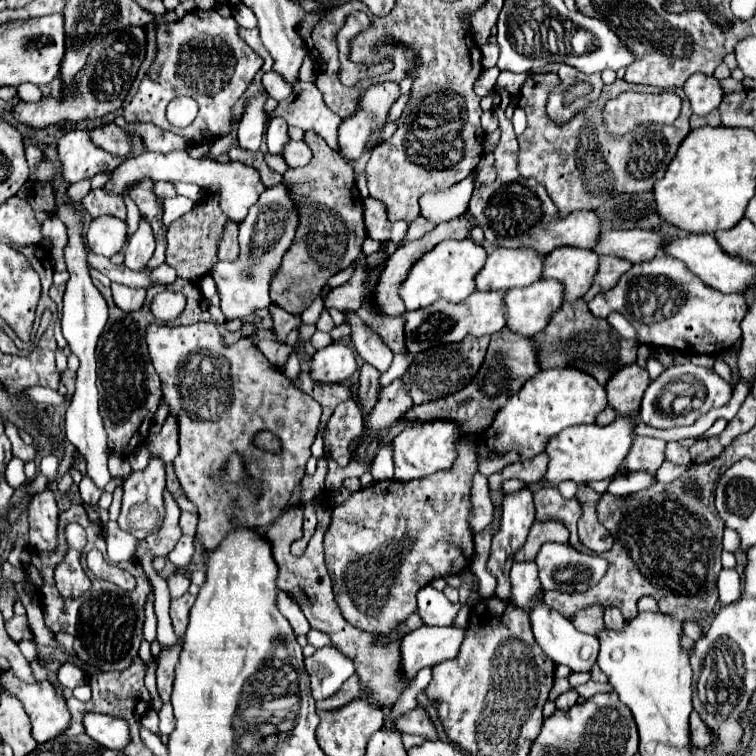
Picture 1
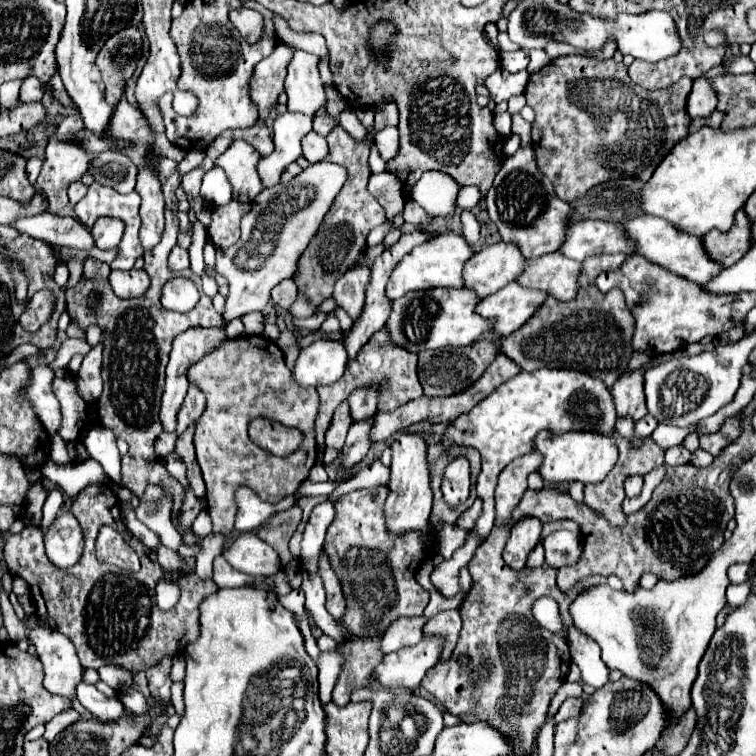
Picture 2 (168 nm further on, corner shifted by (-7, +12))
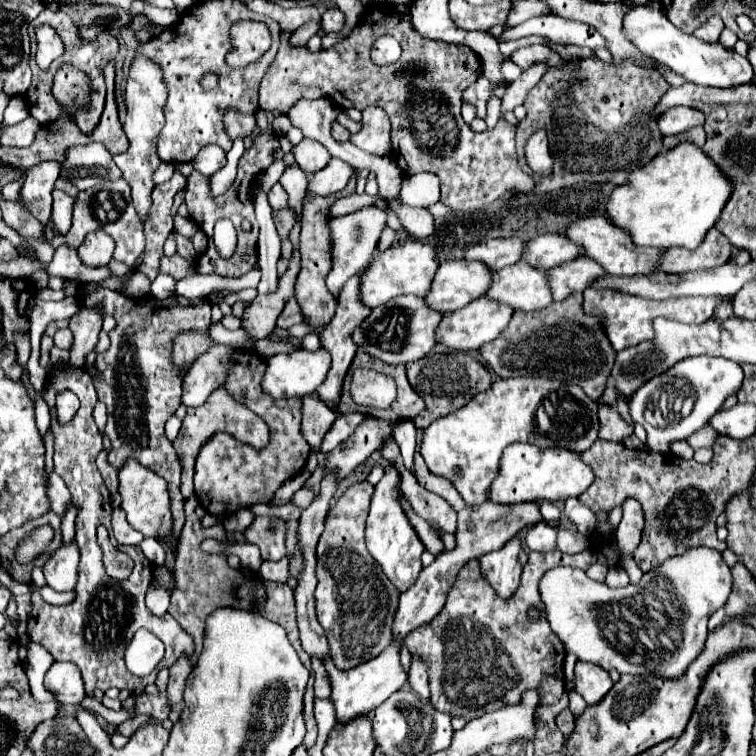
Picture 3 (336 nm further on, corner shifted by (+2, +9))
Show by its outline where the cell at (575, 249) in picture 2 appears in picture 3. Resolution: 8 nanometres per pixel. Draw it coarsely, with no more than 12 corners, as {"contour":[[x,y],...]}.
{"contour":[[561,233],[531,239],[523,261],[553,269],[577,257]]}

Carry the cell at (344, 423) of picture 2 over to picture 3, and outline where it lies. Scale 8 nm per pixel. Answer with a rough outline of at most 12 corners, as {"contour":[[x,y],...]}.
{"contour":[[315,395],[303,397],[301,433],[319,447],[337,419]]}

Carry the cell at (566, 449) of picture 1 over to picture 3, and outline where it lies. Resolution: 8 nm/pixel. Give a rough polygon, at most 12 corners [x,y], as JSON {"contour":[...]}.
{"contour":[[513,443],[489,499],[565,501],[593,483],[579,453]]}

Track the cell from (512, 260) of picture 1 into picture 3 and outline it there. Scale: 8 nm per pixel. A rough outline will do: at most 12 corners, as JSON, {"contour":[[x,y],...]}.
{"contour":[[443,261],[425,301],[457,311],[485,295],[481,261]]}

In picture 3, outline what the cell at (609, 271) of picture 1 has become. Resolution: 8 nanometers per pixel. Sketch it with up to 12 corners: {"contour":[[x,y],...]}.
{"contour":[[585,257],[549,269],[555,301],[607,275]]}

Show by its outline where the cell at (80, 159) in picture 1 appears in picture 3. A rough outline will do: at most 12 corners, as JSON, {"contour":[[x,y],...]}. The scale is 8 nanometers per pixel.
{"contour":[[41,161],[27,171],[21,201],[43,225],[61,163]]}

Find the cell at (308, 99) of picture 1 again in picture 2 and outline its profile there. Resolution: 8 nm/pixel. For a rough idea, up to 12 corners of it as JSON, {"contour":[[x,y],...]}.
{"contour":[[352,108],[342,112],[340,126],[356,140],[366,138],[366,128]]}

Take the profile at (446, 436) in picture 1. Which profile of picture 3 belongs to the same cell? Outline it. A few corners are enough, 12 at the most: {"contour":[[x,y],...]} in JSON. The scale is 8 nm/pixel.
{"contour":[[399,471],[375,485],[365,539],[405,591],[421,571],[421,543],[401,507]]}

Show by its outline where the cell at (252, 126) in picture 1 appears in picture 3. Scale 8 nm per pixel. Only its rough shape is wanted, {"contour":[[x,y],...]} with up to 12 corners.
{"contour":[[315,21],[301,25],[289,37],[289,45],[305,47],[321,25]]}

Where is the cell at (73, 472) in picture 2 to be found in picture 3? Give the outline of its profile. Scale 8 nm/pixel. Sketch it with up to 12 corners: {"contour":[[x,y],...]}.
{"contour":[[67,505],[61,517],[63,541],[75,539],[77,507]]}

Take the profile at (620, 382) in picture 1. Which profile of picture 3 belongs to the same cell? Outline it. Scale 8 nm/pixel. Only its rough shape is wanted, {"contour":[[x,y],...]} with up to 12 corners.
{"contour":[[611,405],[599,407],[599,437],[623,441],[633,433]]}

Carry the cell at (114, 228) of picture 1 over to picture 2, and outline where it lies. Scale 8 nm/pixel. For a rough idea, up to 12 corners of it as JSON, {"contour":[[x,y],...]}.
{"contour":[[100,218],[92,228],[96,248],[110,250],[122,240],[124,224]]}

